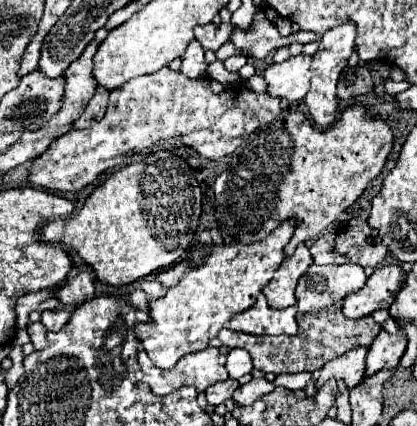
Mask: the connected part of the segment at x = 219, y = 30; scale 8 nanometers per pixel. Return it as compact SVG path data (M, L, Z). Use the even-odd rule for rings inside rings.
M204 24L204 26L196 26L194 28L194 38L202 44L204 50L212 50L216 52L222 44L226 44L230 40L230 34L234 32L232 24Z

